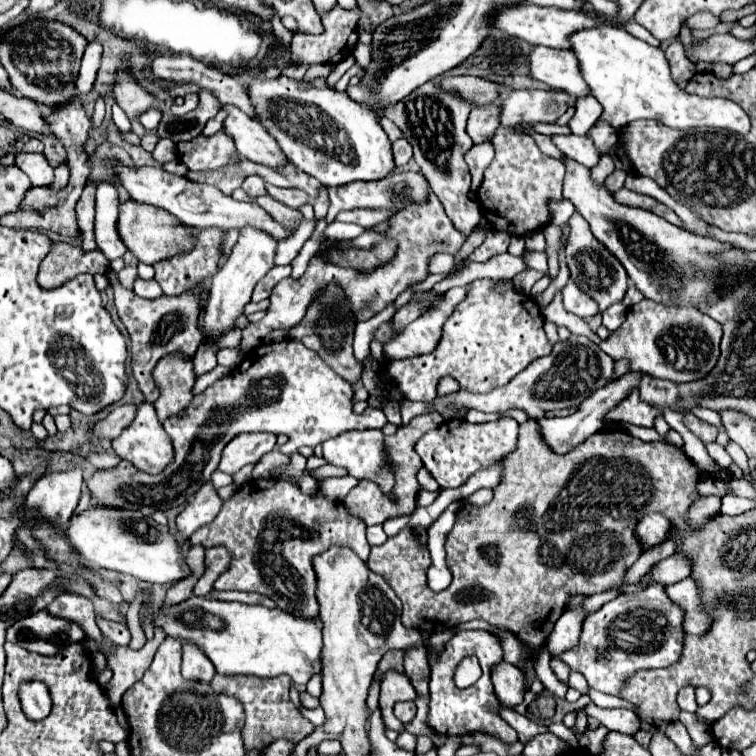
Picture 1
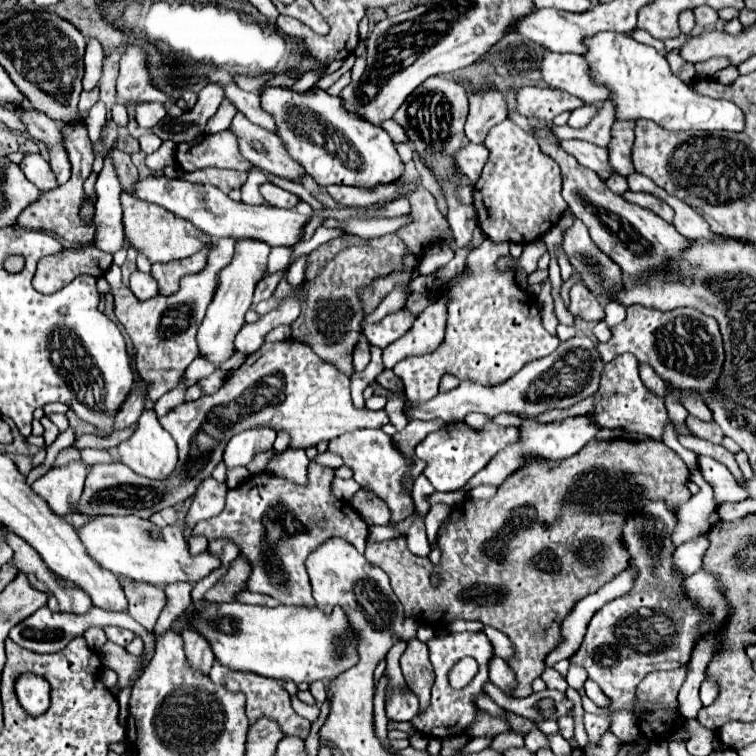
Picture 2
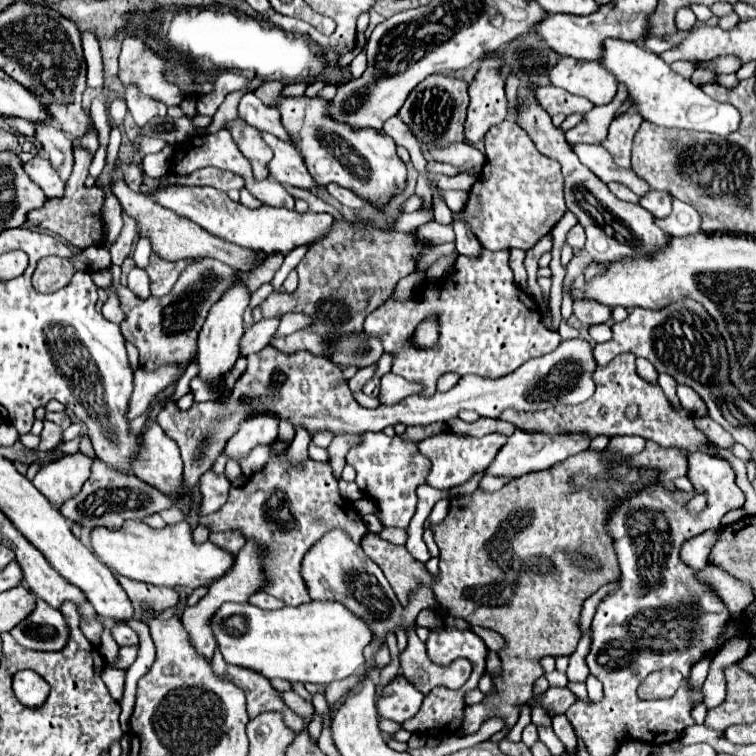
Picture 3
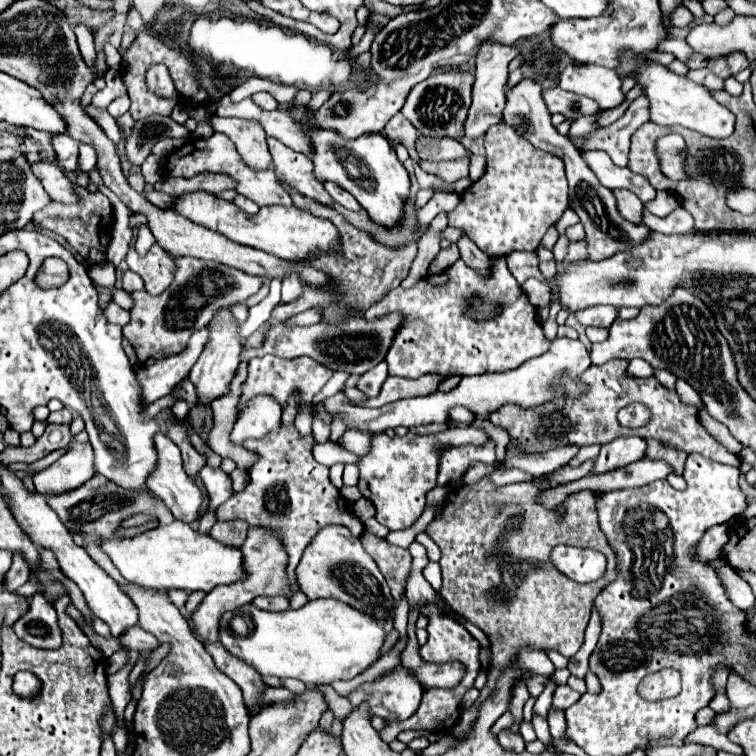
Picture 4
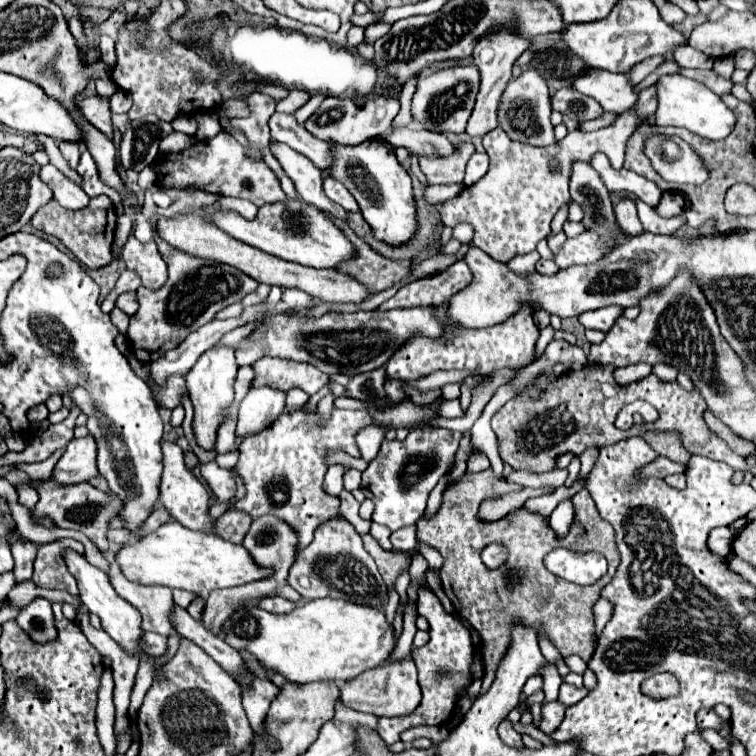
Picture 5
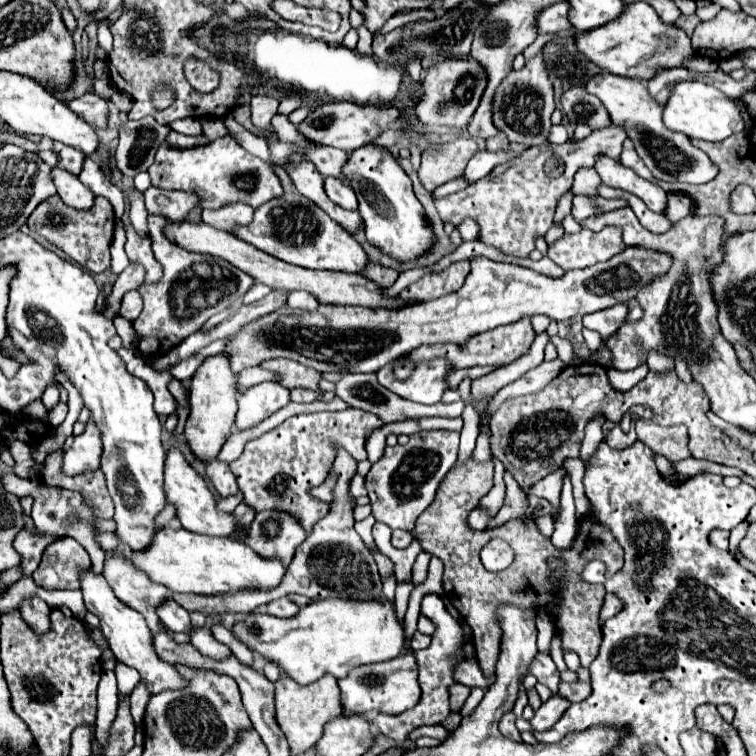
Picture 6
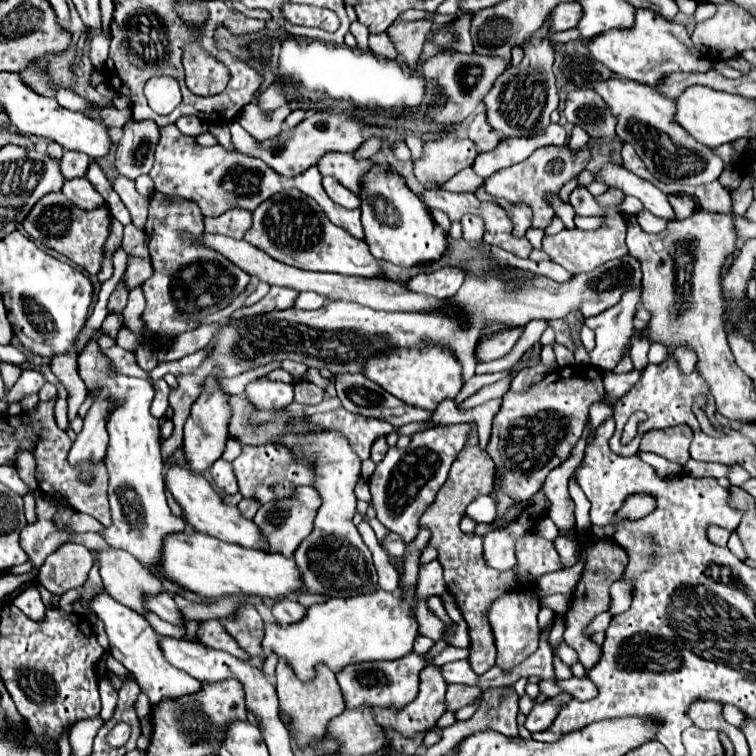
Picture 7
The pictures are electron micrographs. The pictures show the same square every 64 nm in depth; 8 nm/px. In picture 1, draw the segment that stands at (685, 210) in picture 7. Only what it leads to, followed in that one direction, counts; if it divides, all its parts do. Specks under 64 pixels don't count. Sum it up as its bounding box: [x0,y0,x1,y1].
[614,188,682,226]

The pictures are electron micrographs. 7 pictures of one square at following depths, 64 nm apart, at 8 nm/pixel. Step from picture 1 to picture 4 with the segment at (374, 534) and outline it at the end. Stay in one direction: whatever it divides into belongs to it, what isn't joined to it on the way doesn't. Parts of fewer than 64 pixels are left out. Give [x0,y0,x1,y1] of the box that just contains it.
[388,504,440,548]

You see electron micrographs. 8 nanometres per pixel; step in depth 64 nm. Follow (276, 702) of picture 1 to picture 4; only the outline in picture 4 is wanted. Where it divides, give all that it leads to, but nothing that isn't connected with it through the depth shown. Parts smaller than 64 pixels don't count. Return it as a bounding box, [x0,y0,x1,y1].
[204,642,264,714]

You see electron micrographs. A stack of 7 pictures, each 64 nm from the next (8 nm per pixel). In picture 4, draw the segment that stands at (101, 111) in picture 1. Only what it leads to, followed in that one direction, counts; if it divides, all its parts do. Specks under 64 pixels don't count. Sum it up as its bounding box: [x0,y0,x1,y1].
[78,146,96,174]

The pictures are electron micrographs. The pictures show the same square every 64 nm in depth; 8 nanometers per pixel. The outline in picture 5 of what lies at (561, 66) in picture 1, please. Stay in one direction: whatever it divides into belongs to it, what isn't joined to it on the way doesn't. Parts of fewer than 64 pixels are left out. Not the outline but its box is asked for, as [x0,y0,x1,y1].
[574,70,638,116]

